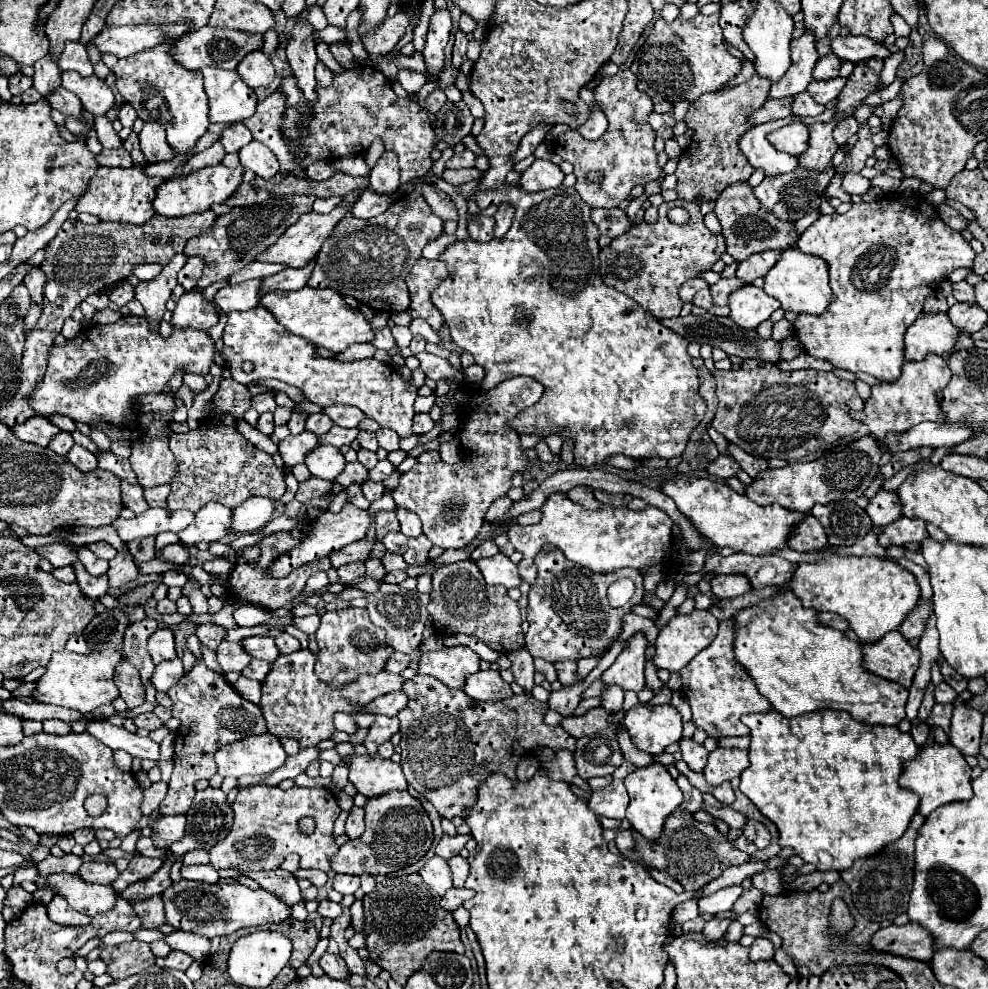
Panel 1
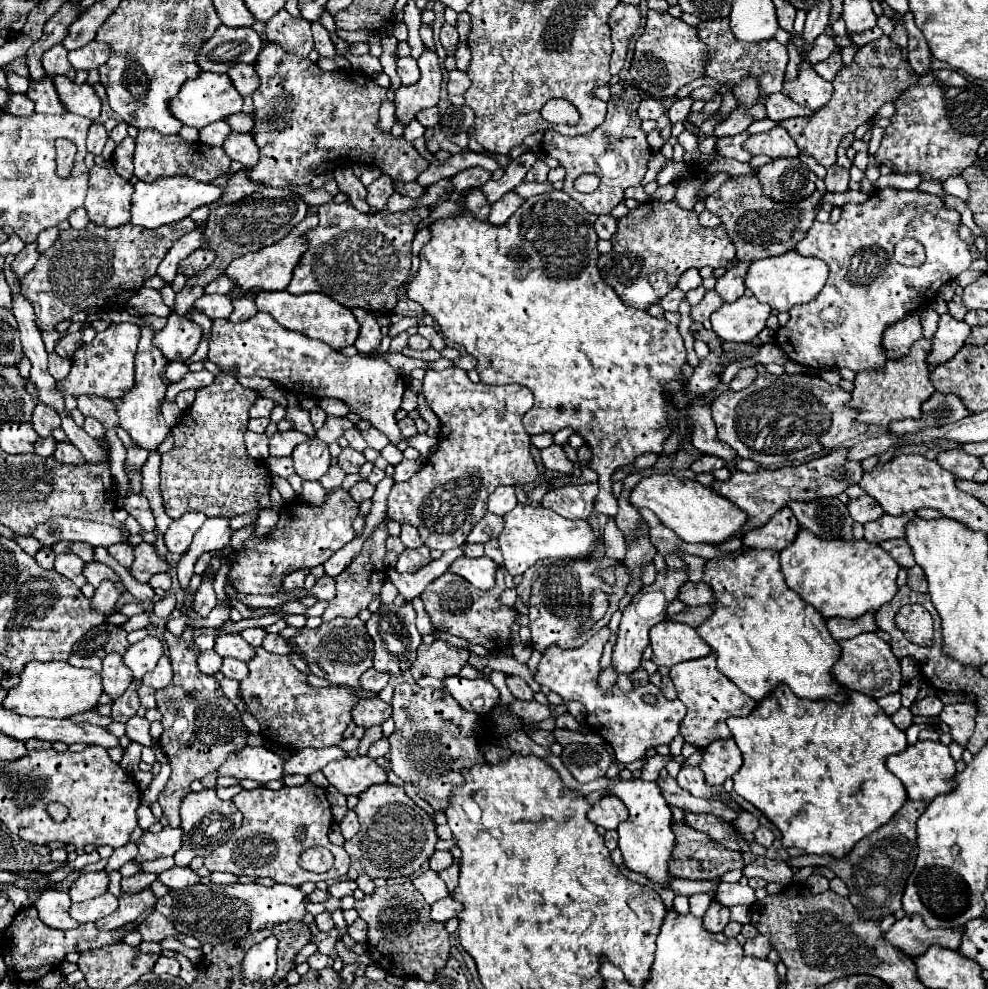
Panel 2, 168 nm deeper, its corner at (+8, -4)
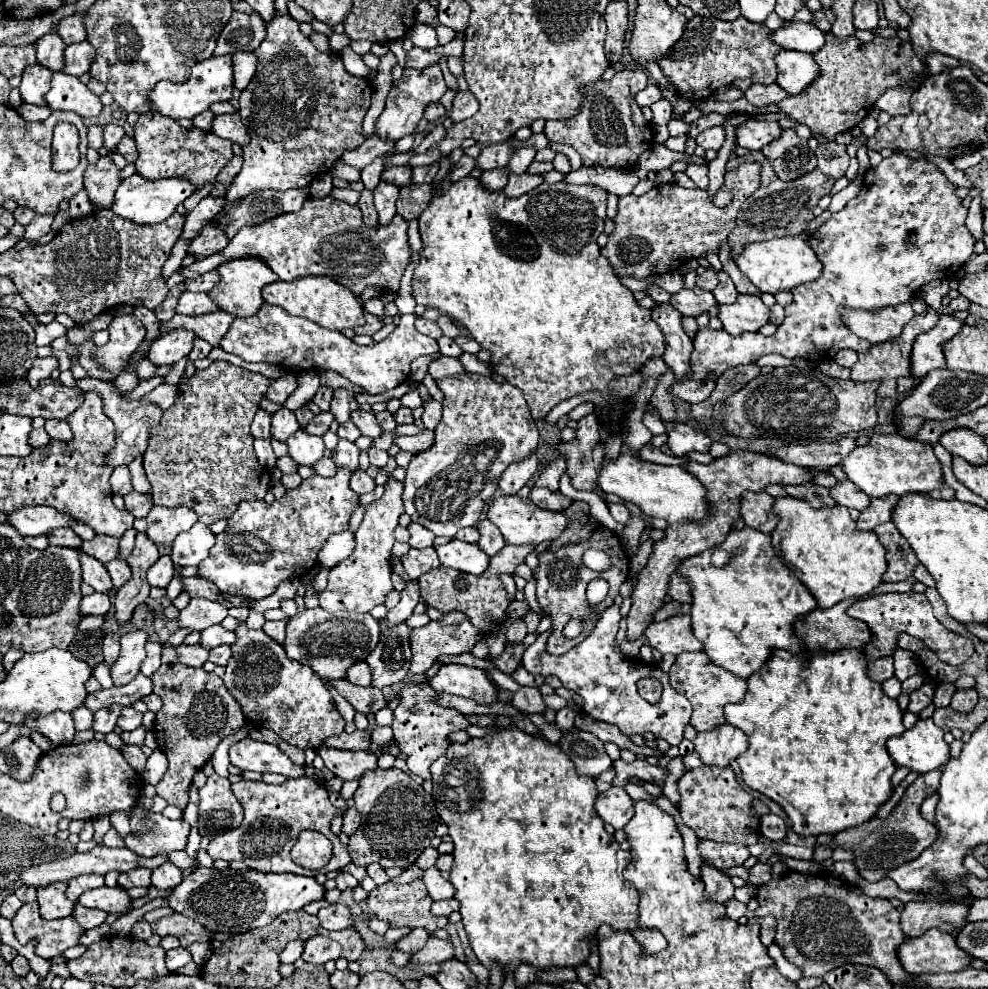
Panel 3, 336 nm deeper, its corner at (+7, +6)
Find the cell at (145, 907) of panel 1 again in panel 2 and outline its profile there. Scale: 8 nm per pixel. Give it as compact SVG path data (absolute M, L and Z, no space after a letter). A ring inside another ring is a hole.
M153 911L147 917L147 921L139 927L139 931L141 931L141 935L143 935L145 941L155 941L155 943L163 941L165 937L177 937L179 935L177 929L173 927L173 923L169 923L169 919L165 919L157 911Z

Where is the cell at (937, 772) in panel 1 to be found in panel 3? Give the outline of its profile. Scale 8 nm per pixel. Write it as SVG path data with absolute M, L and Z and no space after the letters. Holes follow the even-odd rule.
M918 719L918 723L912 729L904 731L898 737L892 737L886 745L888 745L890 757L898 767L908 767L918 775L940 769L950 759L950 745L944 741L944 731L938 725L934 725L932 719L926 719L926 721Z

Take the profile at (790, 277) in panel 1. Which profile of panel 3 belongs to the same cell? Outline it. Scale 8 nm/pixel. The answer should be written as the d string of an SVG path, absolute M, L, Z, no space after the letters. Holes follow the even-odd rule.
M780 237L774 241L750 243L746 245L744 253L736 257L736 265L762 293L772 295L784 289L794 289L804 283L812 283L822 275L824 269L804 237Z

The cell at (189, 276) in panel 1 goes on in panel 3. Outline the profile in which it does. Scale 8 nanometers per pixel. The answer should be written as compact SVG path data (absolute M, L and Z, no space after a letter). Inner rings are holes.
M208 223L202 229L202 233L190 243L188 255L192 255L196 261L200 261L200 259L204 259L204 257L208 257L212 253L222 251L226 245L228 245L228 237L222 231L218 231L214 225Z

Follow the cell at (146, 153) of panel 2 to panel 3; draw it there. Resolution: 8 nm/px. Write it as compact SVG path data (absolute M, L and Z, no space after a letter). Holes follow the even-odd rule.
M144 113L134 125L134 141L138 147L136 171L144 179L162 179L162 177L186 177L196 189L206 181L212 181L226 163L234 157L232 143L228 139L216 137L212 131L202 131L196 127L182 127L176 119L164 117L160 113Z

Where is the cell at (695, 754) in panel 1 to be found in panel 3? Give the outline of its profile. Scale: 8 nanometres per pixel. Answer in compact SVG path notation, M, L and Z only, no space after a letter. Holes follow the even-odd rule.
M710 765L690 769L678 779L678 793L680 793L680 805L678 805L680 815L682 815L684 823L700 839L712 839L712 841L720 841L720 843L740 843L740 845L758 843L760 817L750 809L752 797L736 781L732 767L726 767L722 771L718 767L710 767Z

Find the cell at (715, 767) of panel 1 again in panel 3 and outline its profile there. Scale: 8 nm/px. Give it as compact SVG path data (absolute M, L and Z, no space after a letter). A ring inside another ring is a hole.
M728 723L706 733L698 733L692 743L702 763L716 765L720 769L728 767L730 761L734 761L748 749L748 737Z

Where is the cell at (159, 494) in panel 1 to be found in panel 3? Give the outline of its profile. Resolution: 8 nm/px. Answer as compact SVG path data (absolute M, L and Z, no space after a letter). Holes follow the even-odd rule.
M130 491L124 497L124 503L126 503L126 511L130 511L134 517L146 517L150 513L150 509L152 509L146 495L142 495L138 491Z

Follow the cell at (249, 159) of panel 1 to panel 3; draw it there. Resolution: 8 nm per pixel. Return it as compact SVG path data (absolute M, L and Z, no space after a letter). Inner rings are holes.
M238 113L216 115L214 117L214 125L212 125L212 133L218 135L218 137L224 137L224 139L230 139L232 143L238 143L240 147L244 147L244 145L250 143L248 129L240 121Z

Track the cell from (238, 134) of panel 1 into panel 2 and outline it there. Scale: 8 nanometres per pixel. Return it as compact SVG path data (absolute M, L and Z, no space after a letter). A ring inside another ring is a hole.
M217 121L217 123L209 123L209 127L199 129L199 141L205 145L217 145L221 147L225 137L229 135L231 127L225 121Z

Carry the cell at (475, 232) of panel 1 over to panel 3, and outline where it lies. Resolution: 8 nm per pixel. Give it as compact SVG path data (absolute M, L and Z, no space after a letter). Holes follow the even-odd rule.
M496 169L496 171L484 171L480 177L480 183L486 191L502 191L506 185L506 177L508 177L508 169Z

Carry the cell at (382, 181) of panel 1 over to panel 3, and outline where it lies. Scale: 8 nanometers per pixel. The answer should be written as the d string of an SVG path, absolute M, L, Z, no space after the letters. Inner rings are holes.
M380 181L378 187L374 189L374 207L378 211L378 221L382 225L390 223L392 217L396 215L396 199L398 199L398 187L386 181Z

